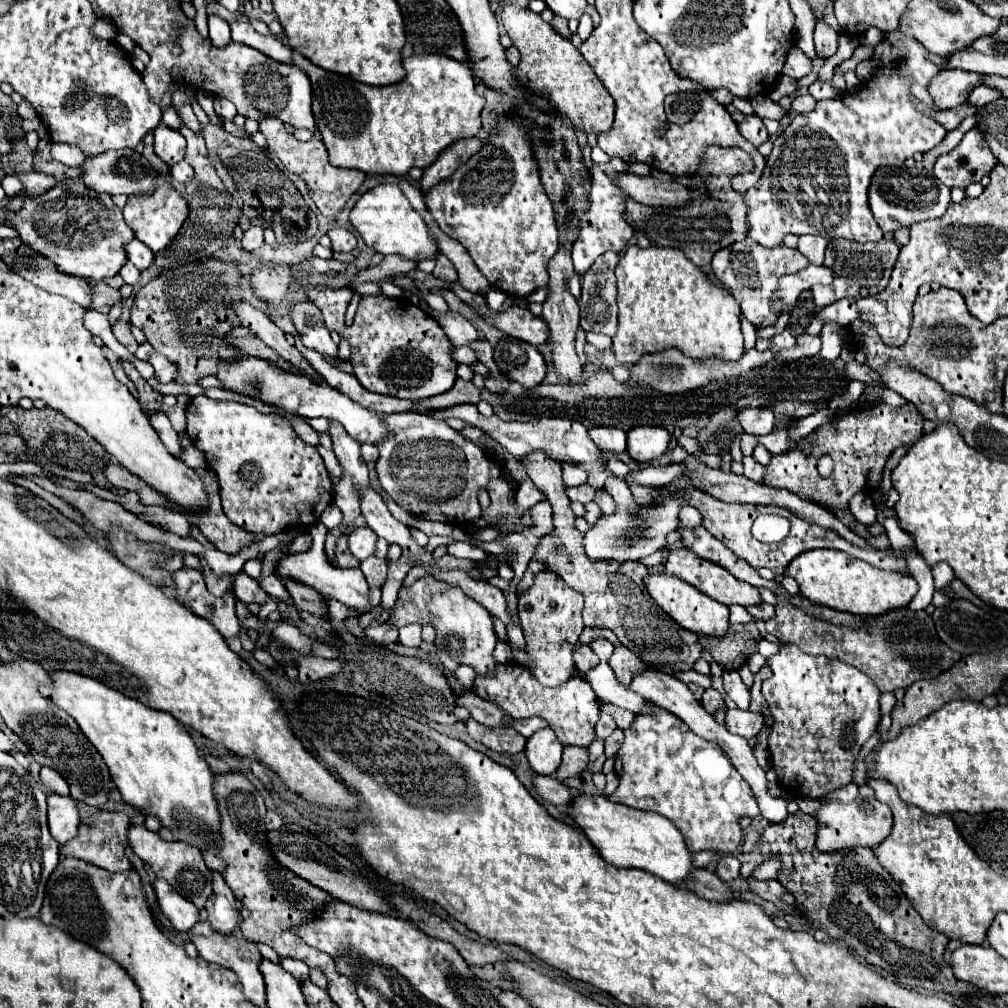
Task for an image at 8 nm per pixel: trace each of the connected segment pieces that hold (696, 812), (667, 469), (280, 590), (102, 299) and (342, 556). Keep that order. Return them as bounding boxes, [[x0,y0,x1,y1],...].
[[610,710,760,852],[624,464,682,488],[260,574,290,600],[94,280,122,314],[332,536,358,568]]

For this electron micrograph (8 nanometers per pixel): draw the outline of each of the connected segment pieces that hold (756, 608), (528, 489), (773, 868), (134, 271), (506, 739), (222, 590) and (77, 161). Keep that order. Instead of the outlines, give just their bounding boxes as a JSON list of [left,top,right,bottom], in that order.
[[746,602,774,620],[516,480,544,512],[754,854,782,880],[120,262,140,284],[466,718,526,754],[200,556,230,596],[52,144,88,166]]

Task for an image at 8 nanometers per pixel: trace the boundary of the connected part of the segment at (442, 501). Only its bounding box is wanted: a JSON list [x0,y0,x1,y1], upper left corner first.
[376,412,492,520]

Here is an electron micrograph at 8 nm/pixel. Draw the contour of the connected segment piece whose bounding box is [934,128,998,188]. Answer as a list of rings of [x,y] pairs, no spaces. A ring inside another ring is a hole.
[[[972,128],[964,134],[962,142],[954,150],[936,160],[934,176],[948,188],[966,188],[972,182],[980,182],[980,178],[992,172],[996,164],[998,162],[986,140],[978,130]]]

